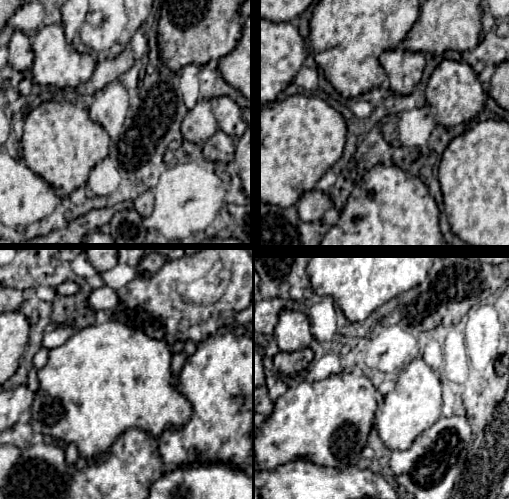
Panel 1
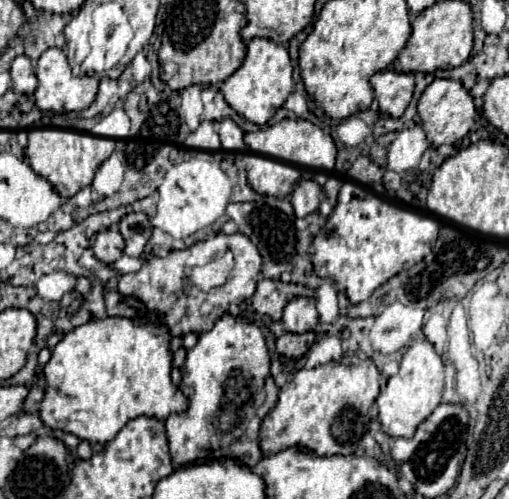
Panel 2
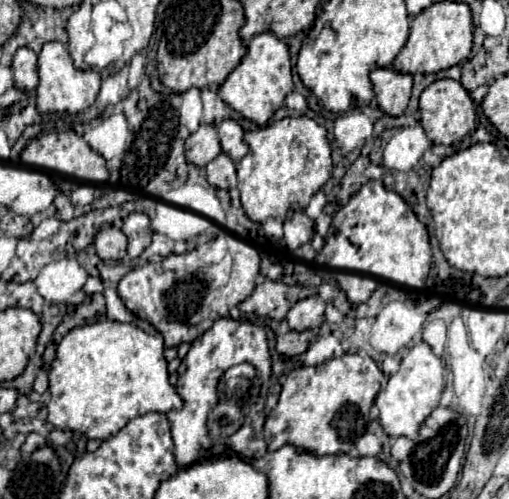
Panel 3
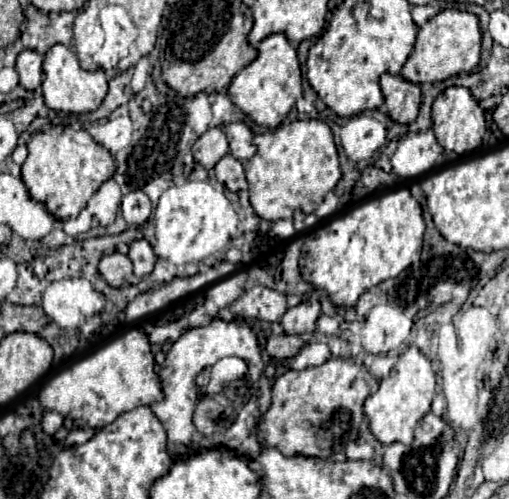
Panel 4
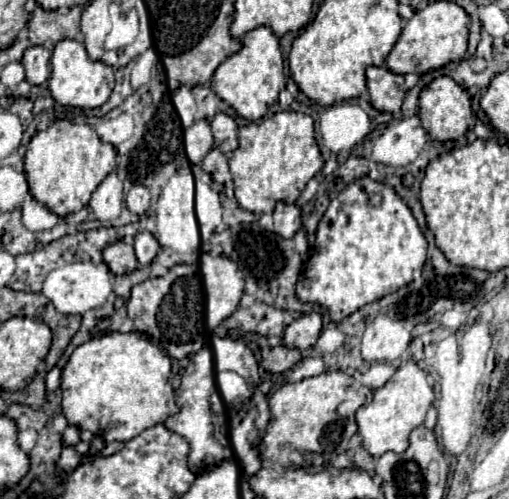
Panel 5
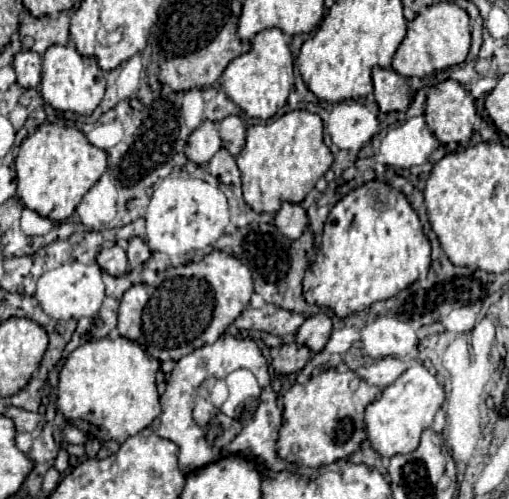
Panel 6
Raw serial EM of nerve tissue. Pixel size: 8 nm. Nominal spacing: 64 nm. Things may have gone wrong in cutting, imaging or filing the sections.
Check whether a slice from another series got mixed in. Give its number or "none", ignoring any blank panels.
none

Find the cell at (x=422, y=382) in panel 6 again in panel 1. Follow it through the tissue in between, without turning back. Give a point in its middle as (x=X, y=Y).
(x=415, y=405)

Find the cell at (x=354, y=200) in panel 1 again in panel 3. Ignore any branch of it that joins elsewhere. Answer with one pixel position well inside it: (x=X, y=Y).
(x=376, y=254)

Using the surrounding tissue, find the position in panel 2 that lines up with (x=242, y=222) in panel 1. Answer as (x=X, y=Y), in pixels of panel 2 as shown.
(x=250, y=216)

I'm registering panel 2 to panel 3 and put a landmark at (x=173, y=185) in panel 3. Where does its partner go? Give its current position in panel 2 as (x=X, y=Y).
(x=178, y=161)

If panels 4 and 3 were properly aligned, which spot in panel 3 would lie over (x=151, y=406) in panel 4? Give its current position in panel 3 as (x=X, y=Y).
(x=163, y=414)

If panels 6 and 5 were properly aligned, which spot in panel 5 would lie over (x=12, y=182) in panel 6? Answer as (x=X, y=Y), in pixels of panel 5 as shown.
(x=19, y=181)

